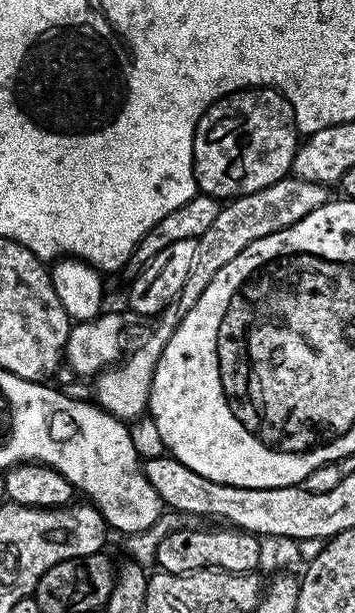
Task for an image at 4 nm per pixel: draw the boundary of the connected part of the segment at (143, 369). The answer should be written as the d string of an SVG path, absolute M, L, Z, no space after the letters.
M170 307L165 313L166 319L171 321L166 324L163 318L154 321L155 329L143 340L140 348L135 348L126 353L125 359L108 368L106 372L100 372L95 384L95 396L99 407L104 408L109 414L113 414L117 419L124 422L135 422L148 411L147 403L151 393L151 383L153 374L157 370L157 362L163 357L165 346L169 342L173 330L182 322L183 315L175 307Z

